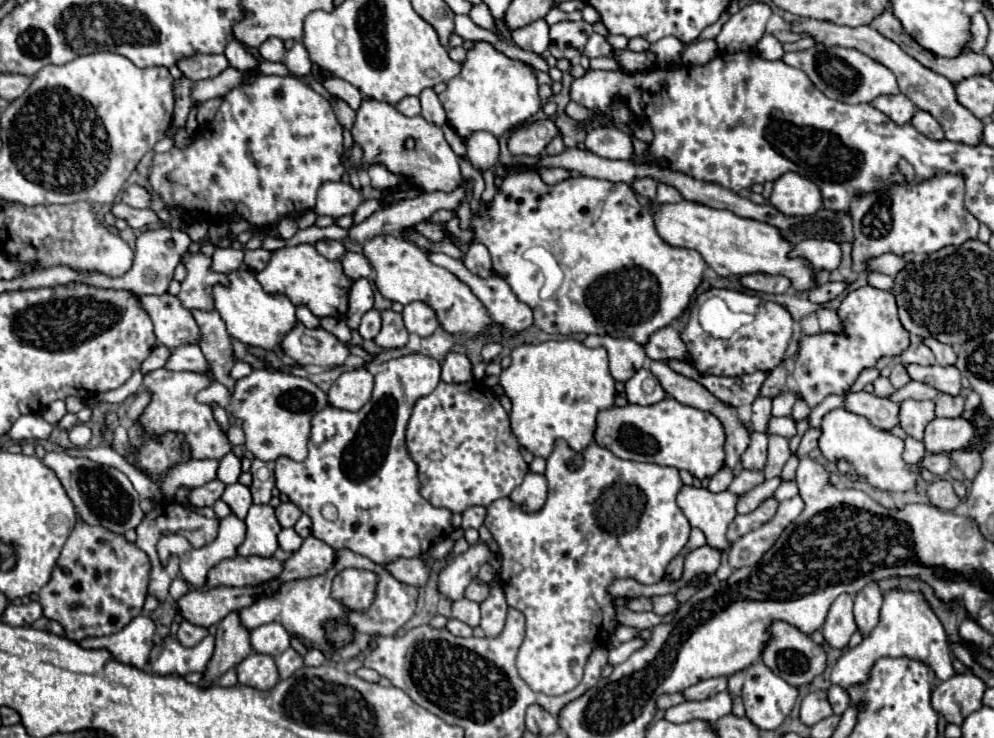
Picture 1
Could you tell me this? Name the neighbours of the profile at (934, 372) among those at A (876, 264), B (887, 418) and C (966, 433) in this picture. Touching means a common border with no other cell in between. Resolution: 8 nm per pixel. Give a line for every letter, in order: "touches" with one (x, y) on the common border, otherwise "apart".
A: apart
B: apart
C: apart

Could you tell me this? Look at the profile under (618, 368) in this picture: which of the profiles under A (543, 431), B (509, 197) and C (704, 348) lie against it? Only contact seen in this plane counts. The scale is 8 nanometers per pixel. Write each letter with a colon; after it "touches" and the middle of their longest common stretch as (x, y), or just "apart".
A: touches (606, 357)
B: touches (616, 336)
C: apart

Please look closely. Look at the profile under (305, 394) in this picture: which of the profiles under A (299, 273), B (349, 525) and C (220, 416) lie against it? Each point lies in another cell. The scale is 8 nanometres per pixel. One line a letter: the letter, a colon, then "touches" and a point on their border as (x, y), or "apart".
A: apart
B: touches (306, 439)
C: touches (229, 414)

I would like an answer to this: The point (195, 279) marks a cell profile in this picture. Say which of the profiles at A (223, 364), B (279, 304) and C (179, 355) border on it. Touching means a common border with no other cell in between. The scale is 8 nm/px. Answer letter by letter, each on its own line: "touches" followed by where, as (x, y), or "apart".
A: touches (202, 309)
B: touches (213, 286)
C: apart

